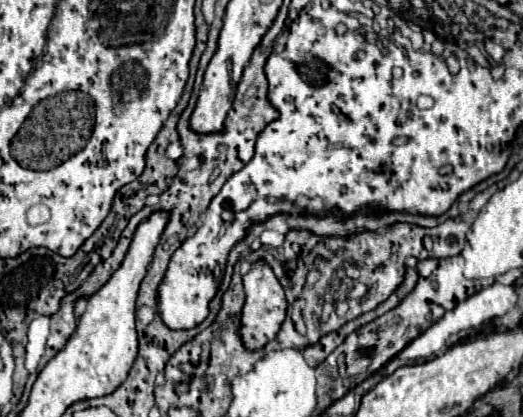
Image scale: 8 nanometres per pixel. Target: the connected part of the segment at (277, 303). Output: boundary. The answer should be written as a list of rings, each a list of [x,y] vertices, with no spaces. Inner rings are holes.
[[[264,261],[254,263],[252,269],[244,275],[244,289],[246,289],[246,305],[242,311],[242,331],[238,335],[242,335],[242,343],[246,343],[248,351],[258,351],[268,341],[274,339],[274,335],[278,333],[284,321],[284,315],[286,315],[284,289]]]

